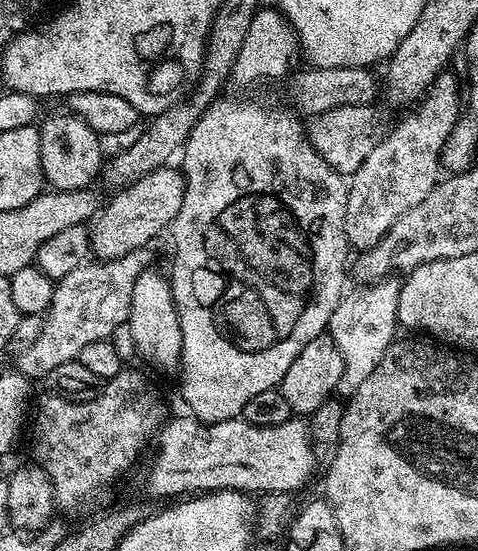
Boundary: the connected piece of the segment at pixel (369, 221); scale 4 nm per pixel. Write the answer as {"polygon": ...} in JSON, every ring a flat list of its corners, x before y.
{"polygon":[[452,71,439,74,422,99,409,111,387,136,379,138,363,165,349,178,345,235,347,244,358,251,375,247,388,229,409,209,420,205,439,182,442,153,462,115,457,77]]}

